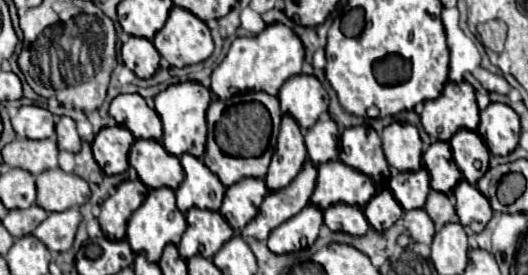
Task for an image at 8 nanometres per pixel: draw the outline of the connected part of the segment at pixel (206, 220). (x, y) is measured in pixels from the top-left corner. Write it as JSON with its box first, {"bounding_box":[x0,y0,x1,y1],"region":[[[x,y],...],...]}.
{"bounding_box":[177,208,233,258],"region":[[[193,208],[187,214],[187,230],[177,244],[181,258],[205,256],[211,258],[227,240],[233,238],[233,228],[215,210]]]}

